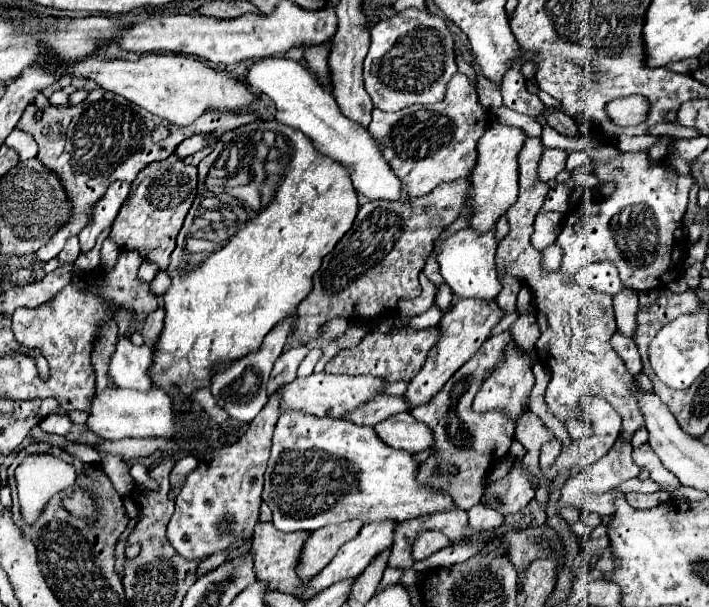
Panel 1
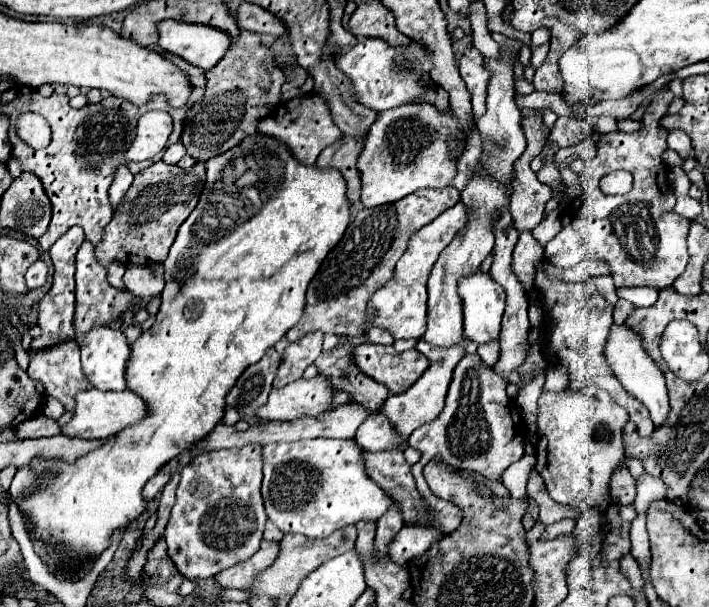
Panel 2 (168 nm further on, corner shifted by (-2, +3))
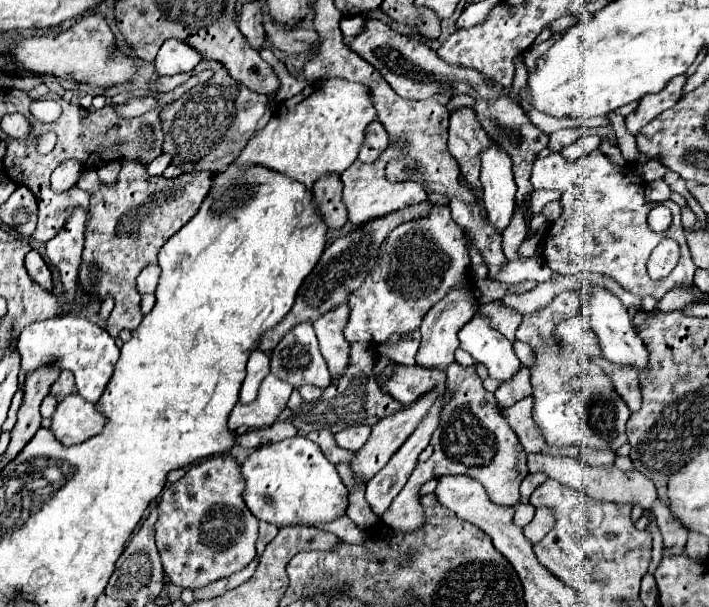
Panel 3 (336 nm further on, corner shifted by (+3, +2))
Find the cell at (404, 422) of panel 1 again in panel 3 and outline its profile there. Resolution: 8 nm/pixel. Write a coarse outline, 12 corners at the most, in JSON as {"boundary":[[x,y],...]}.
{"boundary":[[350,426],[334,440],[356,452],[370,436],[370,426]]}

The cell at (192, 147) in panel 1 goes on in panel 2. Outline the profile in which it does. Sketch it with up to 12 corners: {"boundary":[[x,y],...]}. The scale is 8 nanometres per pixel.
{"boundary":[[181,143],[169,145],[163,161],[175,163],[187,153]]}

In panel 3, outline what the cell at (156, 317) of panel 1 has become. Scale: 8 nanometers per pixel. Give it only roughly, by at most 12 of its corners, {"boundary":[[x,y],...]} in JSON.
{"boundary":[[124,158],[96,169],[78,282],[114,298],[112,338],[144,314],[136,276],[194,218],[212,170],[174,180]]}

